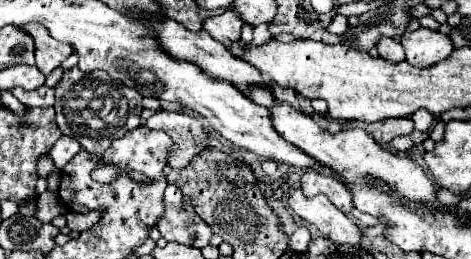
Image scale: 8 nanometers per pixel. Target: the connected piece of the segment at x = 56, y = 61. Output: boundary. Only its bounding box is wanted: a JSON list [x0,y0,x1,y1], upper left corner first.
[22,24,72,74]

